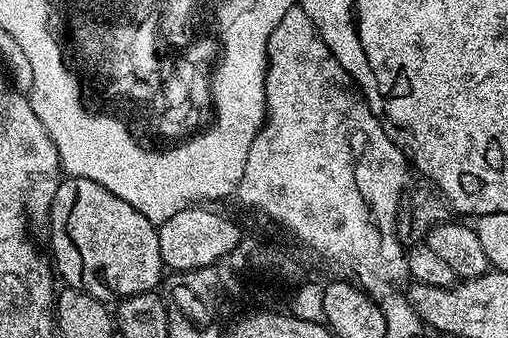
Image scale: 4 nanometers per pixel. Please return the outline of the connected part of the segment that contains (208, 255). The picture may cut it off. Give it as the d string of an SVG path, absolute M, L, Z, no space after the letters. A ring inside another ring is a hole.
M188 206L159 224L159 250L165 268L178 273L209 268L218 259L225 260L244 237L239 227L228 217L210 211L208 207Z

